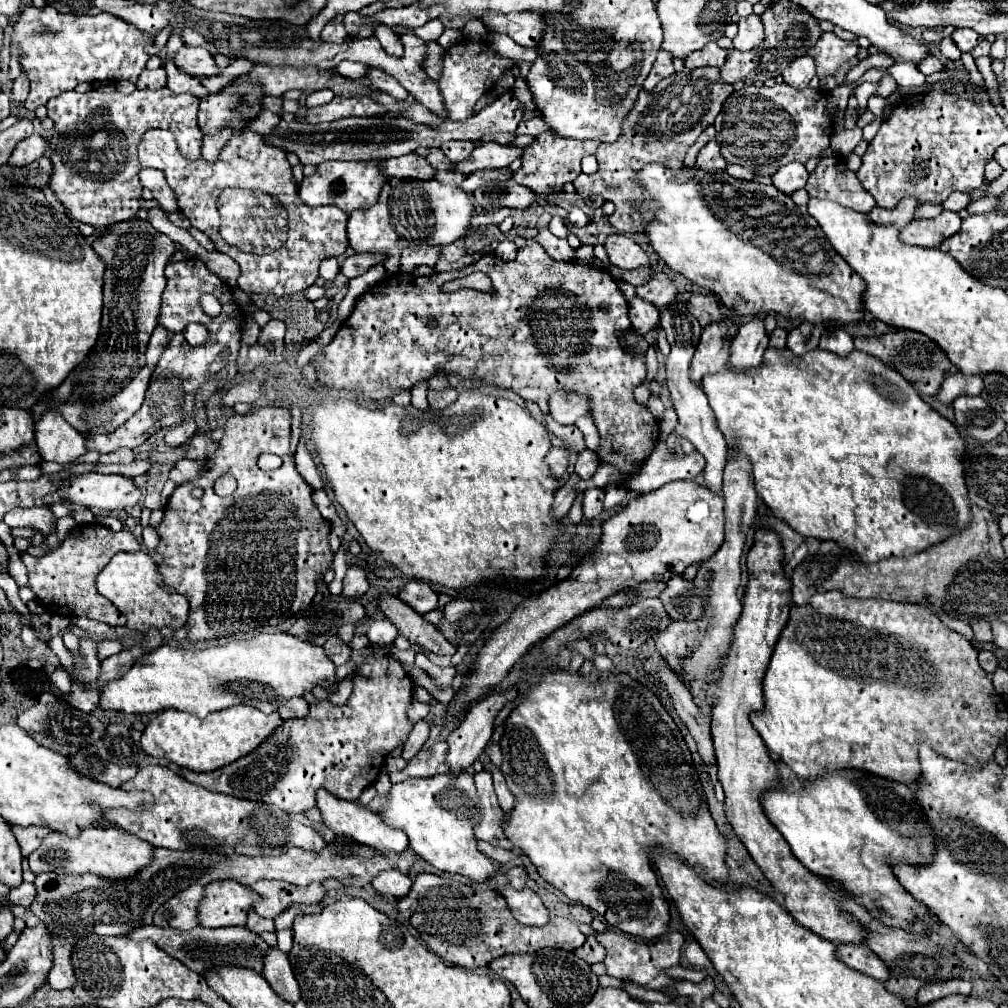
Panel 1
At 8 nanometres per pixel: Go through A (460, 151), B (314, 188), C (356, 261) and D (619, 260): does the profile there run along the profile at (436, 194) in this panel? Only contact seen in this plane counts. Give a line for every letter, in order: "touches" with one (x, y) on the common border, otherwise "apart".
A: apart
B: touches (376, 200)
C: touches (373, 253)
D: apart

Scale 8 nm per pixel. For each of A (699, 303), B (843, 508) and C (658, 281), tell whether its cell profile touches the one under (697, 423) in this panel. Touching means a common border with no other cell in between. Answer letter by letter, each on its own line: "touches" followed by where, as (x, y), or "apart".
A: touches (692, 314)
B: touches (714, 415)
C: touches (669, 307)

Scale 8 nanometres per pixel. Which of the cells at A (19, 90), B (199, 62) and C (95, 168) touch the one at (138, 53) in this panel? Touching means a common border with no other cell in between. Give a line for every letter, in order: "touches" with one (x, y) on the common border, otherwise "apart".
A: touches (29, 87)
B: touches (145, 48)
C: touches (58, 94)

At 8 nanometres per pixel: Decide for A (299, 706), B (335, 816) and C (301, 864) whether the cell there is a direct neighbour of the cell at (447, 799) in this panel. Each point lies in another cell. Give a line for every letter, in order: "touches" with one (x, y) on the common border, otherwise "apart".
A: apart
B: touches (394, 827)
C: touches (413, 851)

